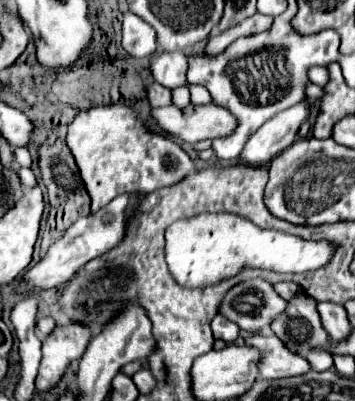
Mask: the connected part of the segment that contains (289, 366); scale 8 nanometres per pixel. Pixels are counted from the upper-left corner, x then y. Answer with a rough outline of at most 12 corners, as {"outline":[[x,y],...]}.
{"outline":[[254,334],[246,344],[264,352],[264,380],[300,376],[310,362],[274,334]]}

